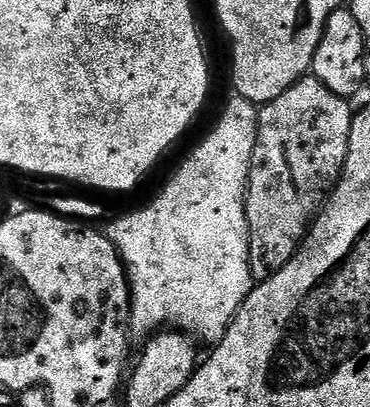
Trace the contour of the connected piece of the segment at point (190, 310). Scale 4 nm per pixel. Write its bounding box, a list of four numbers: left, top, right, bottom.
[109,96,258,343]

